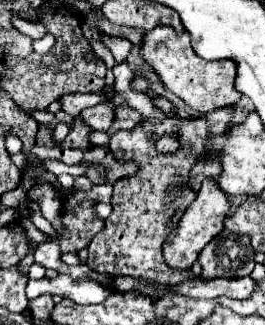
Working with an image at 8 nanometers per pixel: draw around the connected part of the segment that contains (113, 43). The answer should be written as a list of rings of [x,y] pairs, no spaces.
[[[100,32],[100,38],[112,50],[112,54],[116,58],[116,64],[122,62],[122,60],[126,60],[126,56],[128,56],[128,52],[132,48],[132,42],[130,40],[126,40],[122,36],[108,36],[108,34],[102,34],[102,32]]]

